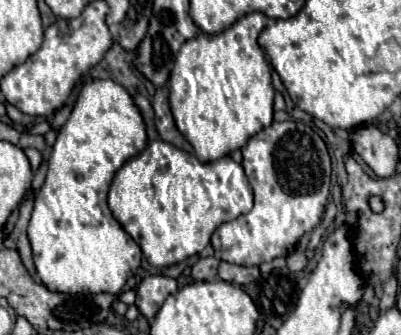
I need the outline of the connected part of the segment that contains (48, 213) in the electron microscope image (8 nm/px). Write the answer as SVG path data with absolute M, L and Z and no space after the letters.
M94 80L84 84L68 122L60 128L60 134L56 138L52 156L48 160L48 174L34 200L34 210L28 224L28 240L34 254L34 266L38 278L48 290L64 294L118 294L126 280L138 270L142 252L132 236L124 232L124 228L114 220L106 204L106 196L110 182L120 166L132 156L140 154L146 144L146 128L140 110L120 84L114 80Z

